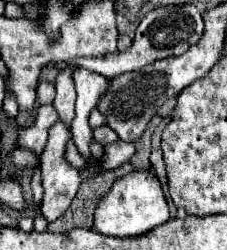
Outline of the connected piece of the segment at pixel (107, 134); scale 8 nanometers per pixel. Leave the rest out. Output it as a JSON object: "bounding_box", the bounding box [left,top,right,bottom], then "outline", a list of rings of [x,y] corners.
{"bounding_box":[93,127,119,147],"outline":[[[107,127],[93,129],[93,135],[95,135],[95,141],[97,141],[101,147],[107,147],[107,145],[111,145],[111,143],[119,141],[119,137],[117,137],[111,129],[107,129]]]}

